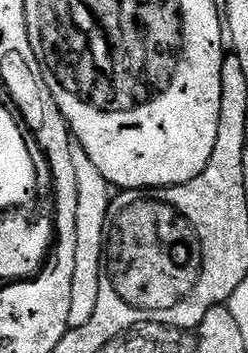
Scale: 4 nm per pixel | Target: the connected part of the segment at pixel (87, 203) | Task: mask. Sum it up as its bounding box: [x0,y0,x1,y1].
[68,141,112,328]

